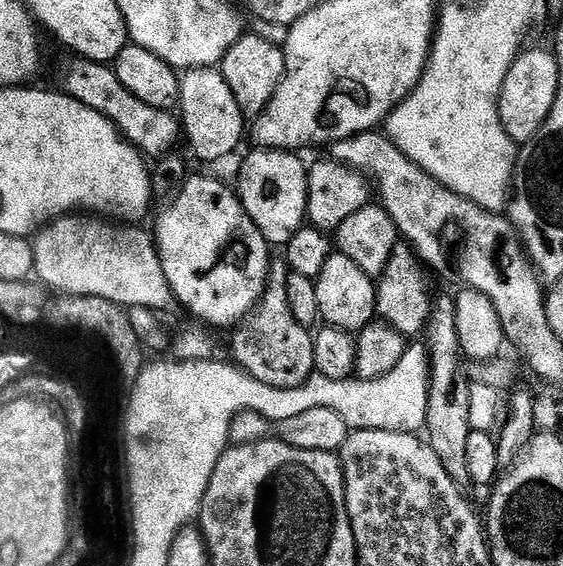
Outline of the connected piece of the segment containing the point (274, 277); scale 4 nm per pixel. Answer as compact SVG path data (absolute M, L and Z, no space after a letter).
M271 261L270 278L262 299L254 307L249 318L233 331L234 358L241 369L256 380L274 388L296 388L303 386L314 369L314 334L288 308L287 263Z

